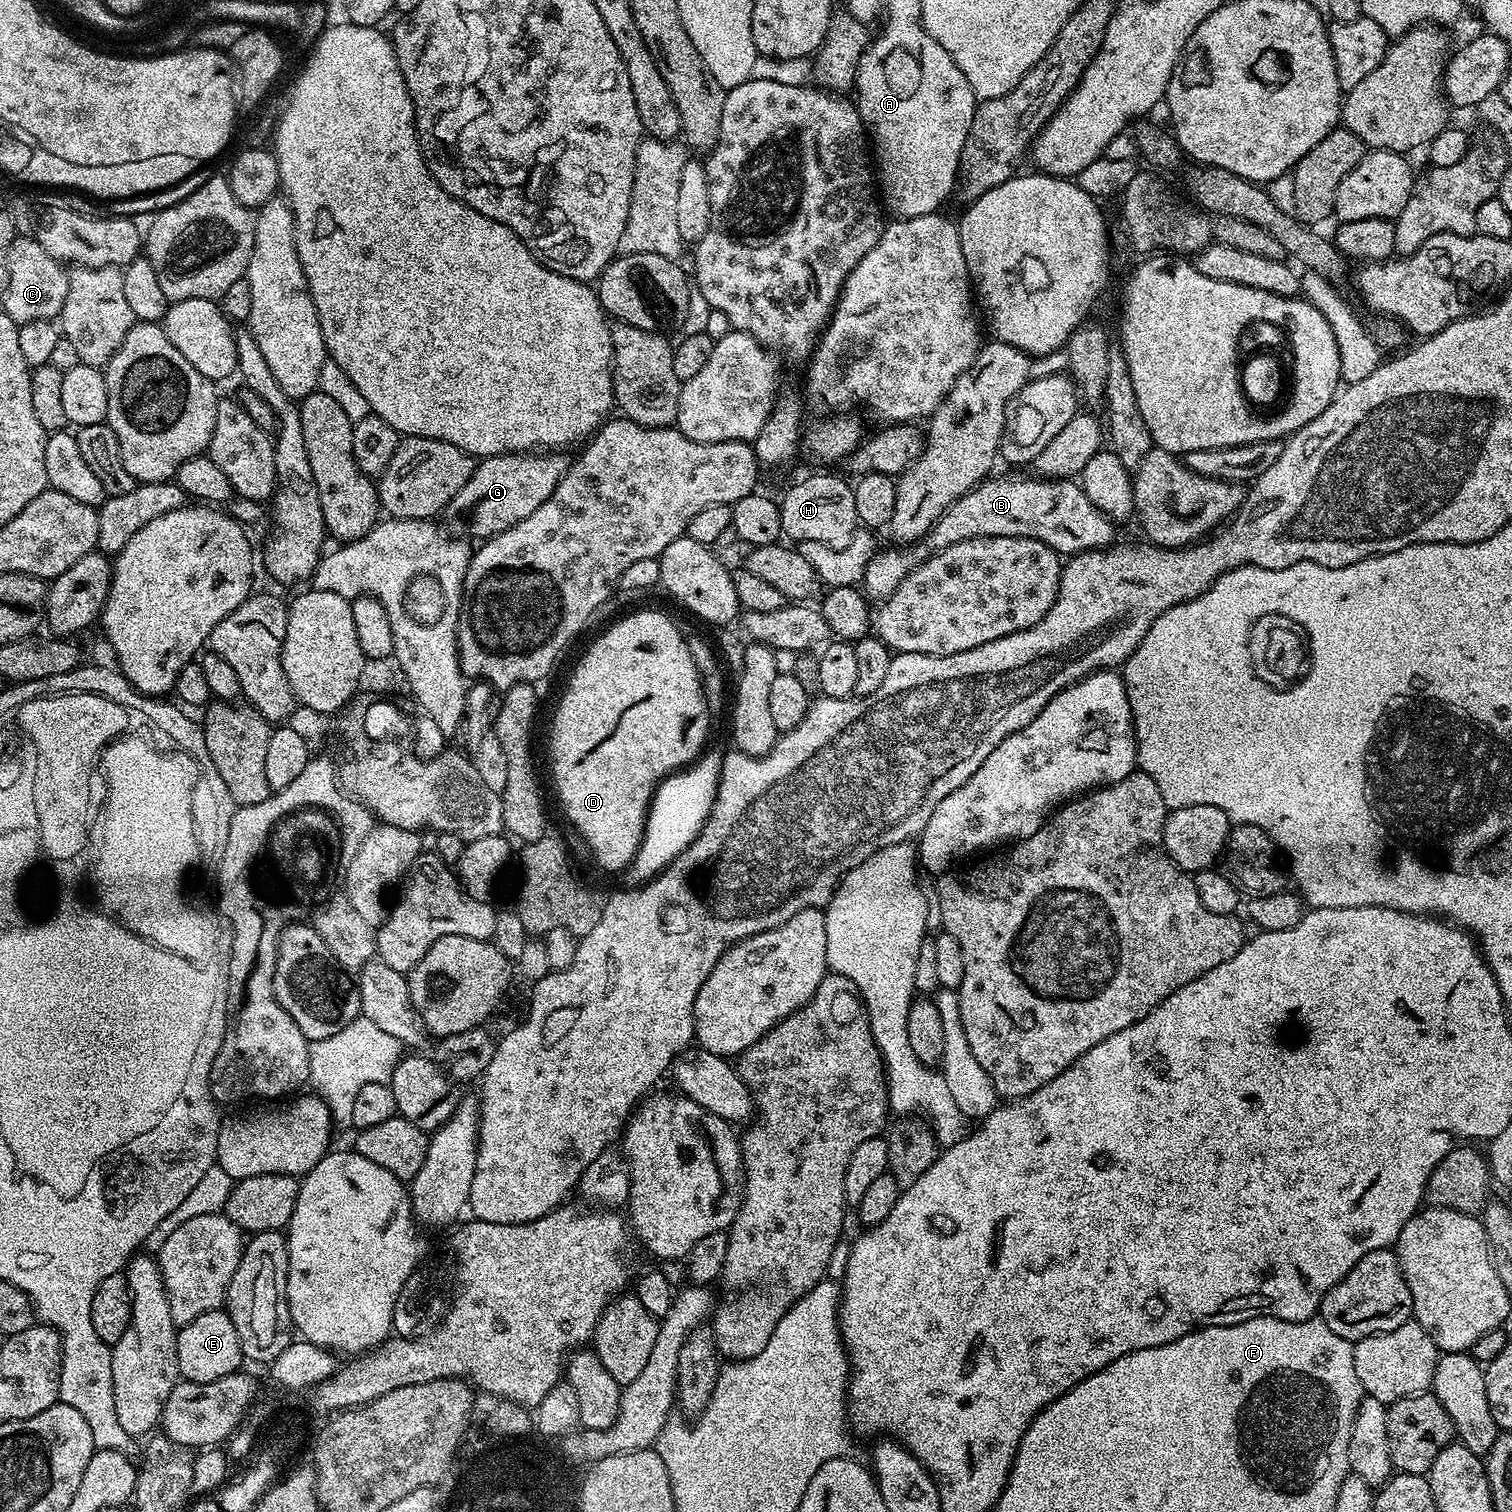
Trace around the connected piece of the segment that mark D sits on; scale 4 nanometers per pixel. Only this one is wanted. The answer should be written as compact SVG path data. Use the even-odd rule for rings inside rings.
M636 612L633 616L624 616L617 624L612 624L592 645L588 653L576 664L572 677L568 680L568 689L560 696L560 705L552 716L552 737L548 740L548 752L552 755L552 780L556 783L556 792L560 795L560 804L568 815L570 823L576 827L576 832L588 843L592 856L608 872L623 873L635 858L643 841L644 828L648 818L648 809L656 788L668 776L677 770L691 765L701 755L705 747L704 739L708 736L708 719L710 713L704 700L704 685L696 669L694 658L688 649L686 636L680 633L680 628L668 616L660 612Z

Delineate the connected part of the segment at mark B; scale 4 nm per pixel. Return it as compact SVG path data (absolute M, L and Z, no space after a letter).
M995 476L981 480L965 496L955 500L940 515L938 522L934 522L922 542L899 550L892 547L884 552L883 549L873 556L866 566L863 587L873 597L886 598L920 563L928 559L930 553L940 552L958 542L979 536L1021 536L1041 540L1057 554L1075 554L1097 546L1108 546L1117 539L1117 525L1106 514L1102 514L1102 510L1098 510L1090 498L1086 498L1075 479L1036 478L1032 481L1019 480L1016 476Z

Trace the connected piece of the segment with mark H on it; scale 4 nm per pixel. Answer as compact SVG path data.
M808 476L800 480L779 501L782 533L792 542L822 542L828 548L847 546L854 538L858 521L854 510L852 484L840 476Z

